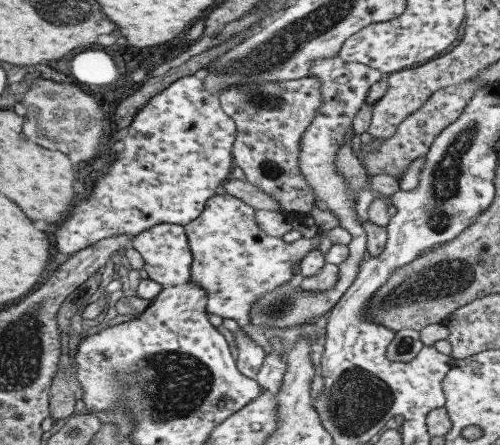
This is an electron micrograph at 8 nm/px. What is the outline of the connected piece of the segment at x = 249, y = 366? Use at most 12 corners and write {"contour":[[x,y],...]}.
{"contour":[[236,320],[222,324],[236,336],[235,361],[244,376],[255,379],[266,356]]}

